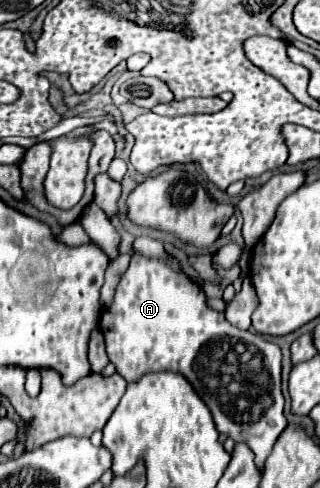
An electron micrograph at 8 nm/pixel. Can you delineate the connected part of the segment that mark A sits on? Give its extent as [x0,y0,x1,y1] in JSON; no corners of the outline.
[100,253,288,469]

